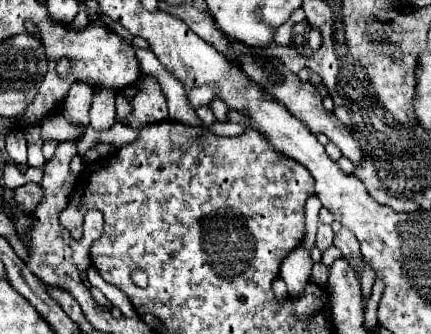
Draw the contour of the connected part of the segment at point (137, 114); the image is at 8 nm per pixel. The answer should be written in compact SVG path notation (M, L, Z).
M142 75L138 83L138 95L132 99L132 115L126 119L130 127L144 127L168 119L168 105L162 87L156 77Z

